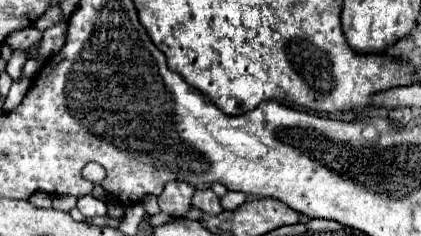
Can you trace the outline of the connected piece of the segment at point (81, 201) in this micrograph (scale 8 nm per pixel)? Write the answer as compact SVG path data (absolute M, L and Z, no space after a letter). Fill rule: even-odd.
M92 194L78 198L78 210L86 216L86 218L94 218L94 216L104 216L106 214L106 202L94 198Z

